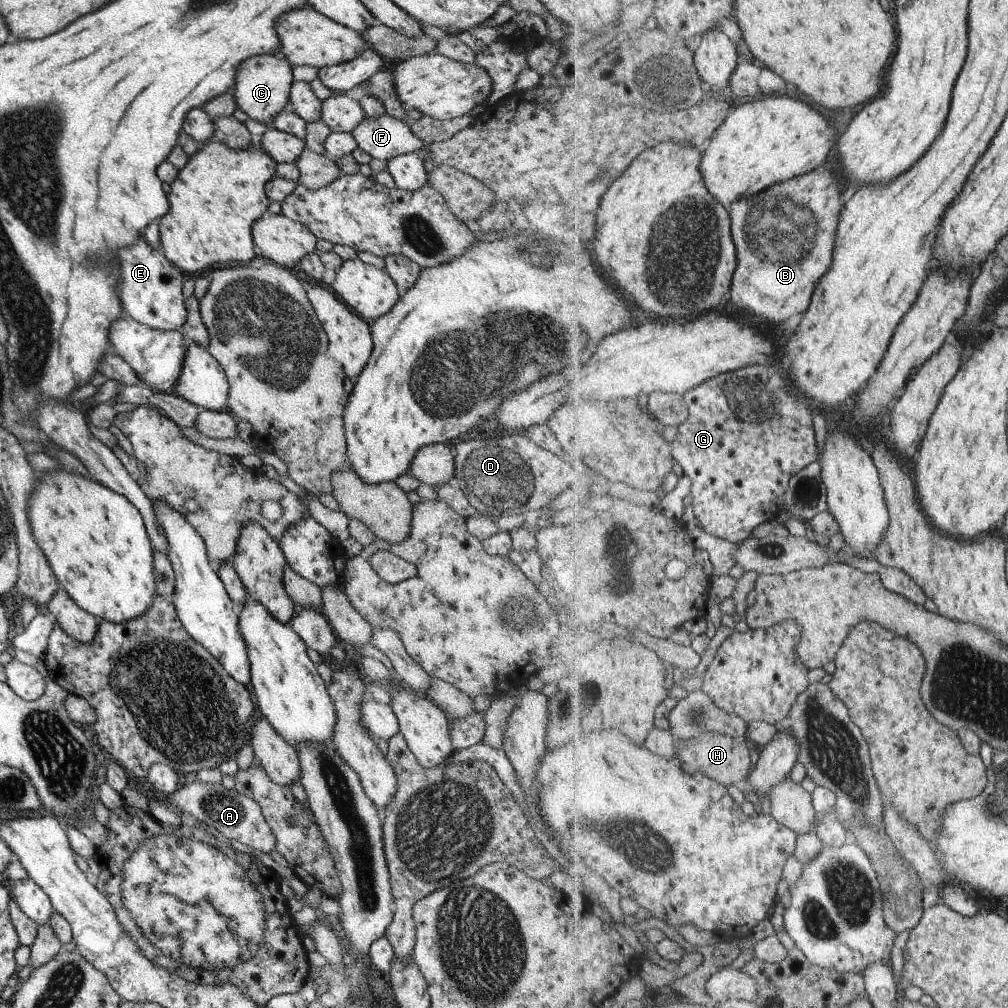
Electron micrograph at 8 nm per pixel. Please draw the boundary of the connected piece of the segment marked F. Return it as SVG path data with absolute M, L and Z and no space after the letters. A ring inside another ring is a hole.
M383 113L378 117L363 117L350 132L356 146L370 158L389 161L390 158L419 152L423 143L405 123Z

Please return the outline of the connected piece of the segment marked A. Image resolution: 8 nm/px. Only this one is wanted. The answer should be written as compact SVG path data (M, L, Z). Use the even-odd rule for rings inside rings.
M195 780L173 791L168 796L160 796L160 801L165 801L177 812L194 816L199 825L213 831L224 841L231 839L254 848L259 852L269 854L274 850L275 837L261 814L259 805L248 796L240 795L234 788L224 788L221 783L211 784Z

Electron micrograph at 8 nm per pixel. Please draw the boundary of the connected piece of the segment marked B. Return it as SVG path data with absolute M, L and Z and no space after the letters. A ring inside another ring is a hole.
M823 166L734 202L729 212L732 237L738 254L738 269L734 274L729 298L741 312L753 316L756 325L781 324L793 314L805 313L809 308L818 282L826 276L833 264L838 226L845 205L841 200L839 178Z

